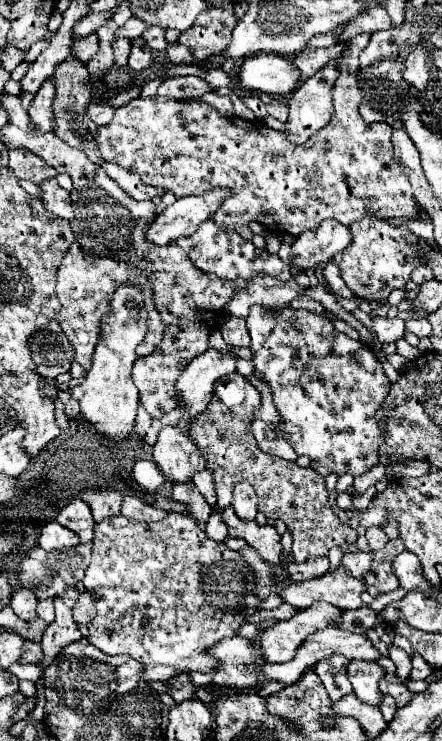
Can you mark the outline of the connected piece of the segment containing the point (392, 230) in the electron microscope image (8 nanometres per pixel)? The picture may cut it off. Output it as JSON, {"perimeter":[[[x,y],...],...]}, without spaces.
{"perimeter":[[[364,217],[364,221],[356,221],[350,225],[352,243],[344,251],[340,251],[334,261],[342,271],[342,279],[346,285],[356,285],[356,295],[368,301],[386,299],[392,289],[404,289],[410,281],[410,273],[422,265],[420,257],[412,253],[410,243],[416,241],[406,227],[392,225],[388,221],[376,221],[376,217]]]}

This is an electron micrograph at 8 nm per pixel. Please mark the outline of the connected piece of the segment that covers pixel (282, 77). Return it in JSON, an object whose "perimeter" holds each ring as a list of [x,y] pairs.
{"perimeter":[[[262,53],[250,57],[240,67],[240,87],[246,93],[268,93],[284,97],[292,93],[300,83],[300,69],[286,57]]]}

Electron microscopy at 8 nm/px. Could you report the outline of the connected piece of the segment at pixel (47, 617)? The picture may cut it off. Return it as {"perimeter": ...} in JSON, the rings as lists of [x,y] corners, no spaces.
{"perimeter":[[[52,599],[40,601],[38,607],[36,607],[36,611],[38,611],[38,617],[44,619],[46,623],[52,623],[54,621],[54,601]]]}

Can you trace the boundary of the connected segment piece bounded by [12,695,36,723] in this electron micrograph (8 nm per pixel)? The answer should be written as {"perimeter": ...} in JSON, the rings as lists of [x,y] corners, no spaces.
{"perimeter":[[[32,695],[32,697],[24,697],[24,703],[18,707],[18,711],[14,713],[12,721],[14,721],[14,723],[16,723],[16,721],[22,721],[22,719],[34,709],[34,705],[36,705],[36,695]]]}

